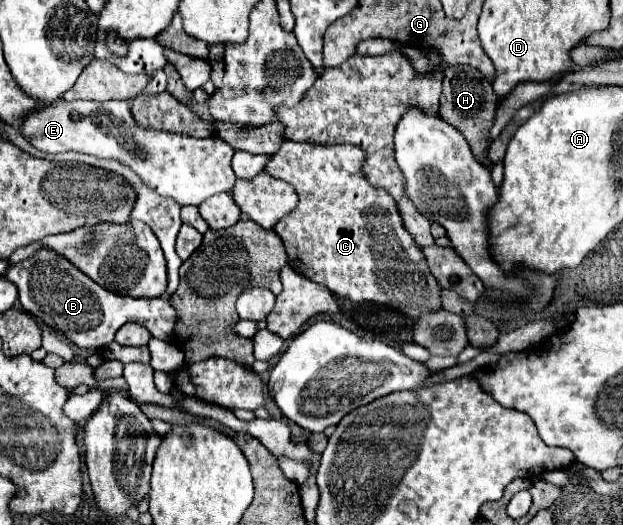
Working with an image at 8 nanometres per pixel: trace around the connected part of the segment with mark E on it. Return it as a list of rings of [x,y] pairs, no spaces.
[[[106,100],[106,102],[56,102],[48,108],[32,110],[20,130],[24,138],[42,152],[82,152],[96,158],[116,160],[136,172],[148,188],[160,196],[176,200],[180,206],[200,206],[214,194],[230,192],[236,174],[232,170],[234,148],[220,136],[196,138],[180,132],[156,132],[156,128],[140,128],[132,120],[128,102]]]

